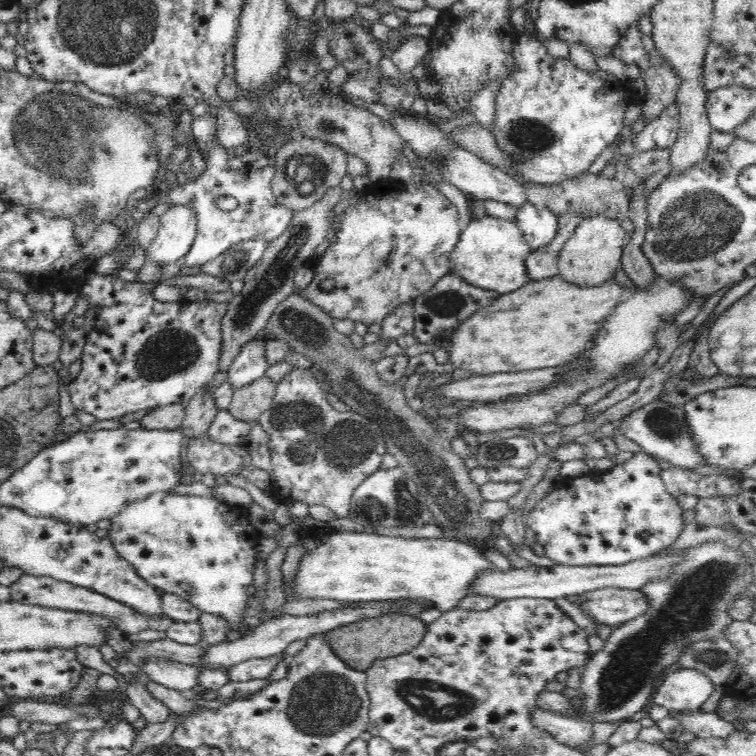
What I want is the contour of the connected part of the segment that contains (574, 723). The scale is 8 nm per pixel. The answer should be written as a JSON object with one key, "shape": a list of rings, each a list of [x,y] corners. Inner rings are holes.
{"shape":[[[536,708],[532,714],[532,723],[548,731],[558,742],[570,748],[584,748],[592,742],[593,724],[590,721],[570,718],[552,711]]]}

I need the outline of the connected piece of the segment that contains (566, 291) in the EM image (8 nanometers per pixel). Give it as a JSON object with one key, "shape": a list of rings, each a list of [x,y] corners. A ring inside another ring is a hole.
{"shape":[[[559,274],[536,282],[528,281],[518,290],[501,294],[494,304],[476,310],[470,318],[464,319],[458,328],[455,328],[450,344],[446,348],[450,360],[448,367],[450,369],[463,368],[474,375],[482,376],[560,367],[568,364],[592,344],[594,336],[602,328],[602,322],[612,314],[612,310],[618,306],[624,294],[626,294],[626,288],[618,286],[614,277],[596,288],[578,288],[574,286],[574,283],[564,281]]]}

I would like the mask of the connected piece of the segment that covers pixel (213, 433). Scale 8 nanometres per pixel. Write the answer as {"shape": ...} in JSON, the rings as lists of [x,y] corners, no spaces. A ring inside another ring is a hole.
{"shape":[[[222,410],[217,413],[207,435],[222,445],[242,445],[252,428],[253,424],[238,420],[230,414],[230,411]]]}

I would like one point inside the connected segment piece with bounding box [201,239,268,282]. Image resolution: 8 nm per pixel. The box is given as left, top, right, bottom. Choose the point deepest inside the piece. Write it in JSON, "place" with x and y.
{"place":[232,265]}

